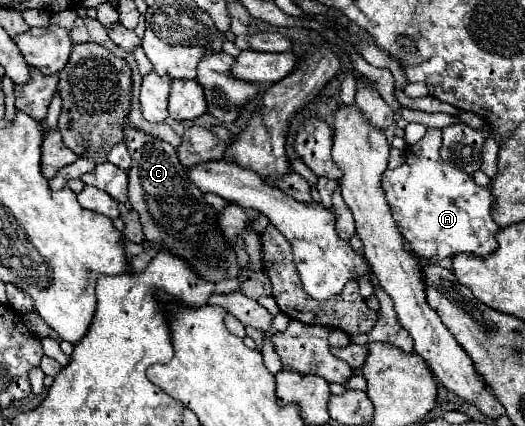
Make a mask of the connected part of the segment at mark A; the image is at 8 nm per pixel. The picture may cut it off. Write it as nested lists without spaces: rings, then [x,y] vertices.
[[[428,128],[424,138],[418,140],[414,146],[408,148],[406,160],[402,166],[394,170],[384,170],[382,174],[382,190],[386,196],[386,202],[392,210],[392,218],[396,220],[400,232],[404,238],[412,244],[412,250],[428,260],[442,260],[448,256],[454,256],[458,252],[470,252],[476,256],[488,256],[498,248],[496,244],[496,232],[498,224],[490,216],[492,206],[492,194],[488,188],[474,184],[472,176],[464,174],[450,162],[440,160],[440,144],[442,144],[442,130],[440,128]]]

